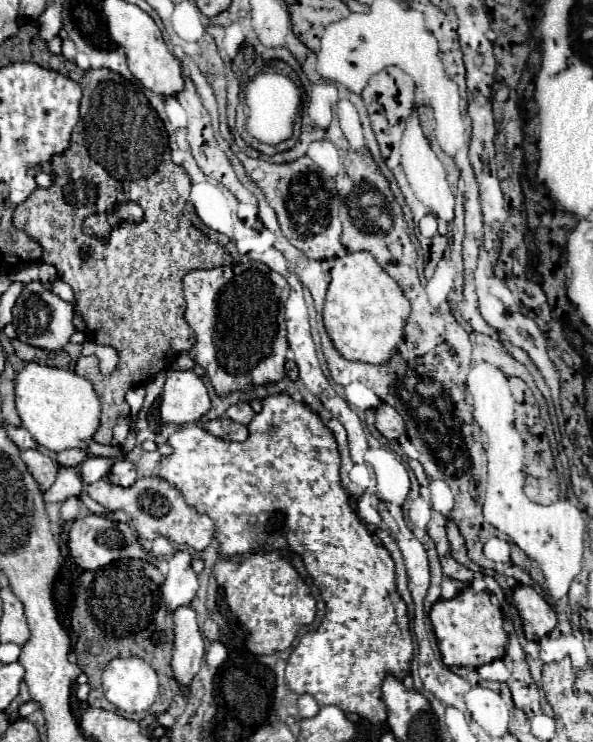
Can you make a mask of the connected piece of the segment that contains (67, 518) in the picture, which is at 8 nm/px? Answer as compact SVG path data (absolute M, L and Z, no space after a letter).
M68 499L64 501L60 509L60 521L62 523L72 523L78 519L78 499Z

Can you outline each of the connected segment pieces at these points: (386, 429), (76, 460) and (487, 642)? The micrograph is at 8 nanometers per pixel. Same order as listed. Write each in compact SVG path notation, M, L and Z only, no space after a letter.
M380 405L376 409L376 429L388 439L388 441L396 441L400 435L406 433L406 425L402 421L402 417L398 415L398 411L390 405Z
M66 449L66 451L62 451L62 453L58 453L58 457L56 457L56 461L60 463L60 465L68 465L68 467L76 467L76 465L80 465L84 459L86 459L86 449Z
M466 587L452 599L438 599L430 609L430 621L438 639L442 659L448 667L480 667L494 659L500 659L506 651L508 633L502 623L504 617L498 607L492 605L488 591L474 591Z

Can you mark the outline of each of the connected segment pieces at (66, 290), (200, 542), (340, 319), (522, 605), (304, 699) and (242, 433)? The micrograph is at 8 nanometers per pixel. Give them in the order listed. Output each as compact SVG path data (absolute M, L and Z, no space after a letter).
M56 279L56 281L52 283L52 291L54 291L58 297L74 303L74 293L72 293L72 289L70 289L62 279Z
M146 477L146 479L136 479L132 487L120 487L112 485L104 479L92 483L86 487L86 493L104 505L108 511L122 509L132 517L132 523L136 525L136 531L144 539L156 539L158 535L166 535L170 541L178 545L190 545L196 551L202 551L208 547L212 535L214 535L214 523L208 515L198 513L192 505L186 505L182 493L174 489L170 483L158 479L158 477Z
M366 251L336 257L330 273L332 281L328 285L322 319L334 347L348 361L386 363L402 339L404 323L410 315L410 301L406 301L398 283Z
M524 585L516 587L512 603L516 605L522 617L522 625L528 641L540 641L556 627L554 607L548 605L546 599L538 595L532 587L524 587Z
M308 693L300 695L300 699L298 699L298 709L300 709L300 717L302 717L302 719L314 717L314 715L320 711L318 703L316 703L316 701L314 701L314 697L310 697Z
M228 417L208 421L206 431L226 441L244 441L248 437L248 429L244 425L238 425L236 421L230 421Z

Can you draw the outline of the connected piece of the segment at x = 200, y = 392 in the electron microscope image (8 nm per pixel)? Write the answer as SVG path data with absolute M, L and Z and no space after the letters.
M168 371L164 395L160 399L160 417L172 425L196 423L210 411L208 389L194 371Z

